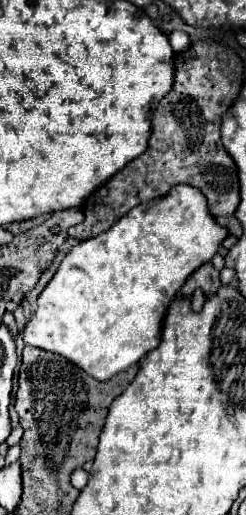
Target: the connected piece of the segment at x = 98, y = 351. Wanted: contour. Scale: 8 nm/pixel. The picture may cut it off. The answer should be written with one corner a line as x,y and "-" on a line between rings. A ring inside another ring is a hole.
179,185
179,187
173,187
163,199
157,199
155,203
145,203
145,205
139,205
139,207
133,207
127,215
123,215
123,219
119,219
119,223
115,223
115,227
111,227
109,231
105,231
103,235
97,235
97,237
91,237
79,245
75,245
67,255
65,259
61,261
57,273
53,275
53,279
47,283
47,287
41,291
39,299
37,299
37,311
35,315
29,319
25,331
23,331
23,339
27,345
33,345
33,347
39,347
39,349
45,349
45,351
51,351
51,353
57,353
57,355
63,355
67,361
75,363
79,369
83,369
87,375
91,375
93,379
97,381
107,381
109,377
113,377
115,373
119,371
125,371
127,367
131,367
133,363
137,363
147,351
151,351
153,347
157,347
159,343
159,333
161,333
161,323
163,323
163,315
165,315
165,309
169,305
169,301
179,293
181,285
185,283
185,279
197,269
201,267
203,263
211,261
213,255
217,253
221,241
229,235
229,231
225,227
221,227
215,217
211,217
211,213
207,211
207,203
203,199
203,195
199,195
197,191
191,191
191,187
187,185

